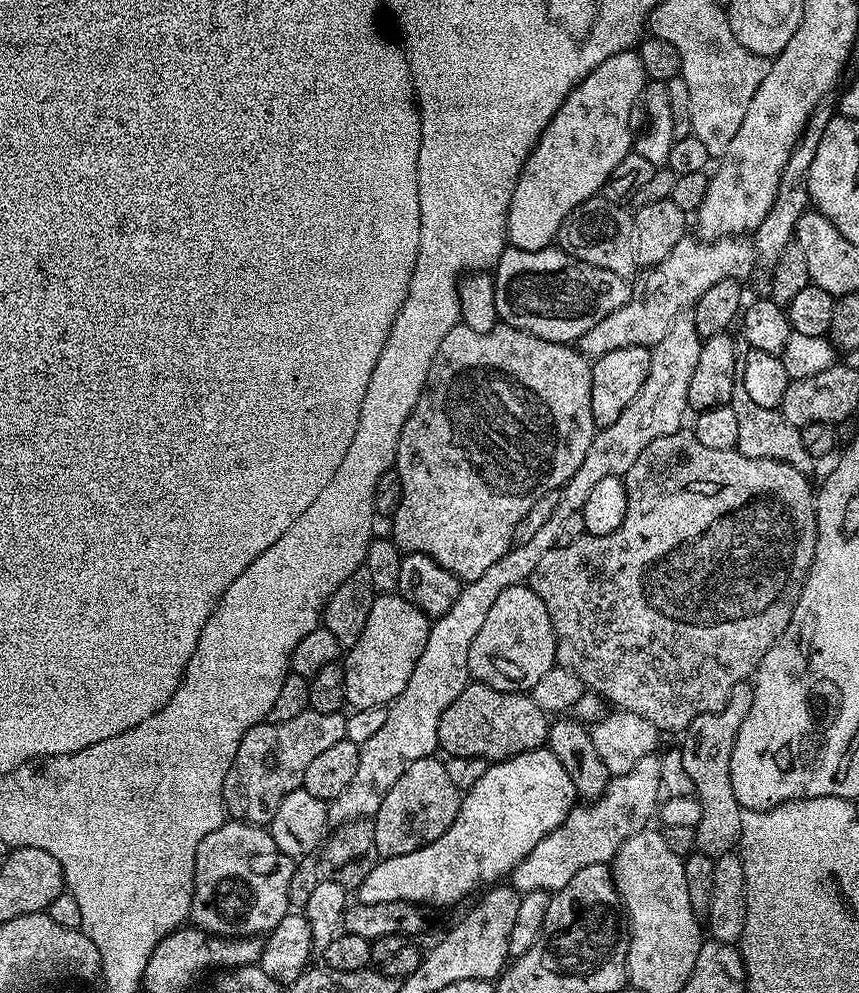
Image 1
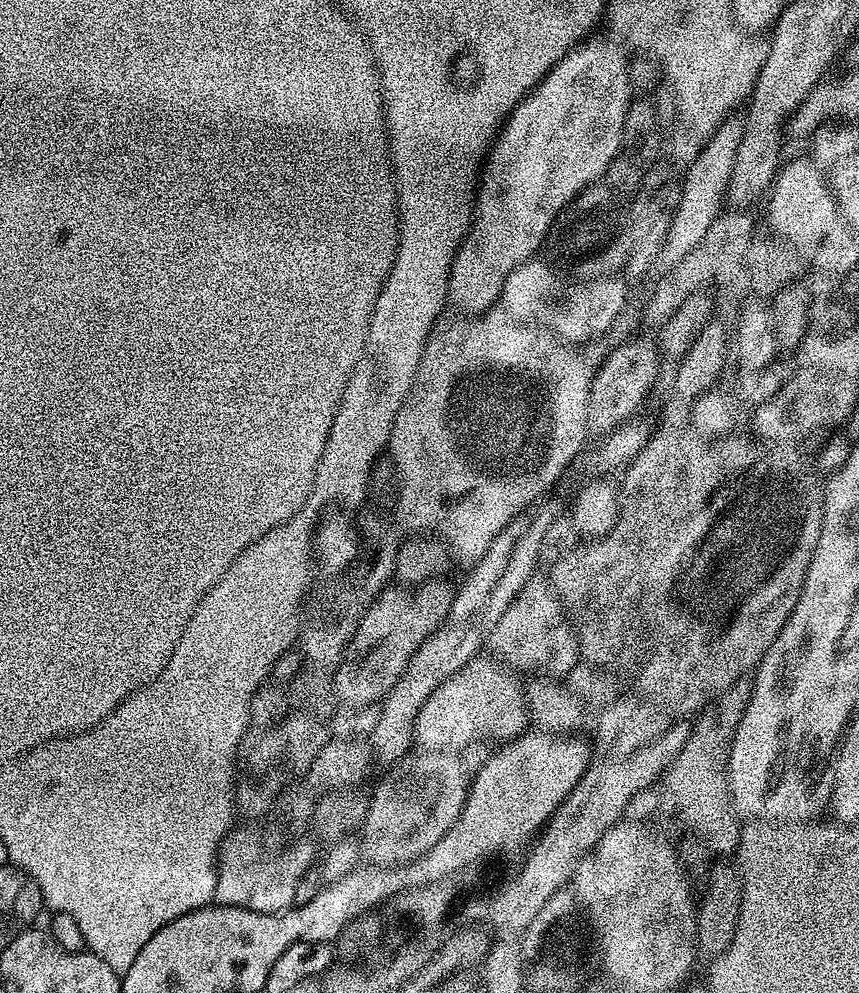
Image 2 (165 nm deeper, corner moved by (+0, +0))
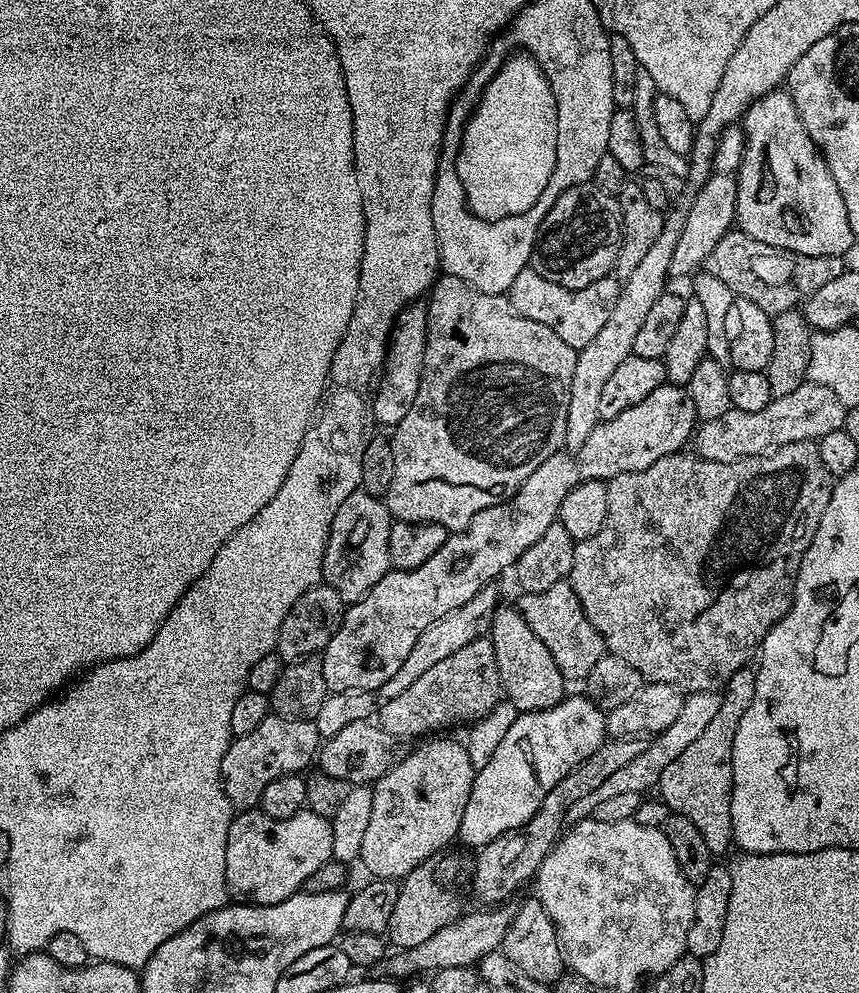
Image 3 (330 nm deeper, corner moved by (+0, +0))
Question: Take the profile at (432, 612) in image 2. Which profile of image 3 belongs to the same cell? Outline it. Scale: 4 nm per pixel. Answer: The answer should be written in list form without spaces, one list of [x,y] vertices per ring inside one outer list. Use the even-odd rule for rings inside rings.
[[[665,382],[653,390],[647,398],[642,398],[638,406],[630,406],[630,410],[622,410],[618,418],[601,420],[590,430],[590,438],[564,456],[563,451],[555,452],[526,482],[517,488],[516,493],[509,496],[501,504],[490,506],[486,510],[478,510],[474,518],[470,518],[470,526],[466,526],[462,532],[453,532],[448,537],[446,546],[433,554],[422,566],[411,568],[405,572],[389,570],[373,588],[364,595],[359,604],[350,604],[345,607],[344,620],[339,630],[330,638],[330,642],[324,647],[320,665],[322,674],[326,674],[326,686],[329,693],[345,692],[346,690],[362,690],[363,692],[375,693],[376,689],[387,682],[393,674],[398,674],[398,666],[406,662],[410,650],[414,650],[414,642],[422,635],[422,630],[430,626],[430,622],[438,622],[450,610],[458,610],[465,602],[470,602],[478,590],[482,590],[486,584],[499,581],[499,576],[504,571],[511,569],[518,558],[542,534],[551,524],[557,523],[560,507],[566,494],[574,490],[582,482],[591,480],[610,481],[618,474],[630,474],[634,470],[646,470],[646,466],[654,466],[658,458],[666,458],[670,454],[681,451],[684,444],[693,439],[698,427],[698,417],[694,410],[694,402],[690,402],[687,387]]]

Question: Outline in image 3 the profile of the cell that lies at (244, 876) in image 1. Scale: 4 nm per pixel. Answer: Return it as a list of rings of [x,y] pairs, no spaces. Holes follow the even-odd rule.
[[[259,807],[240,810],[233,815],[232,825],[228,831],[226,838],[226,882],[228,883],[229,893],[233,897],[239,898],[244,902],[254,904],[277,904],[286,898],[290,898],[296,892],[301,891],[306,882],[306,878],[310,878],[310,874],[314,874],[314,870],[318,870],[318,866],[322,866],[327,860],[332,859],[332,821],[327,816],[319,816],[307,810],[294,814],[290,818],[270,818],[266,813],[260,811]]]

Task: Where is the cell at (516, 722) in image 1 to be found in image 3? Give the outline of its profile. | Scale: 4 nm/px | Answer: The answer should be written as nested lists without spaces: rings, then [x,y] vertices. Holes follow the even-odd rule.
[[[481,638],[462,646],[442,662],[430,666],[407,690],[395,698],[383,701],[378,708],[378,726],[397,741],[412,740],[415,736],[436,734],[439,728],[481,720],[504,696],[502,678],[498,674],[498,658],[494,658],[491,639]]]

